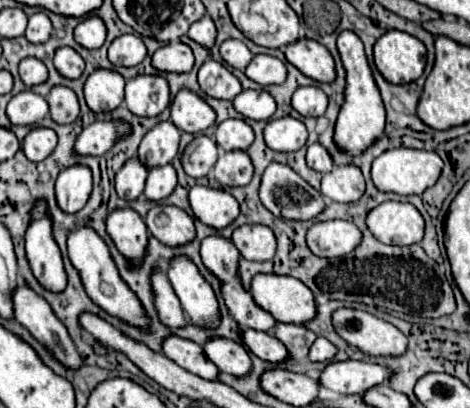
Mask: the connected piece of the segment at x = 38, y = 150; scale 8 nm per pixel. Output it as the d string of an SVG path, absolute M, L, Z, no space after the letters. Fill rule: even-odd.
M32 128L22 142L22 150L28 160L40 162L52 154L52 150L56 148L56 142L58 138L52 128Z

